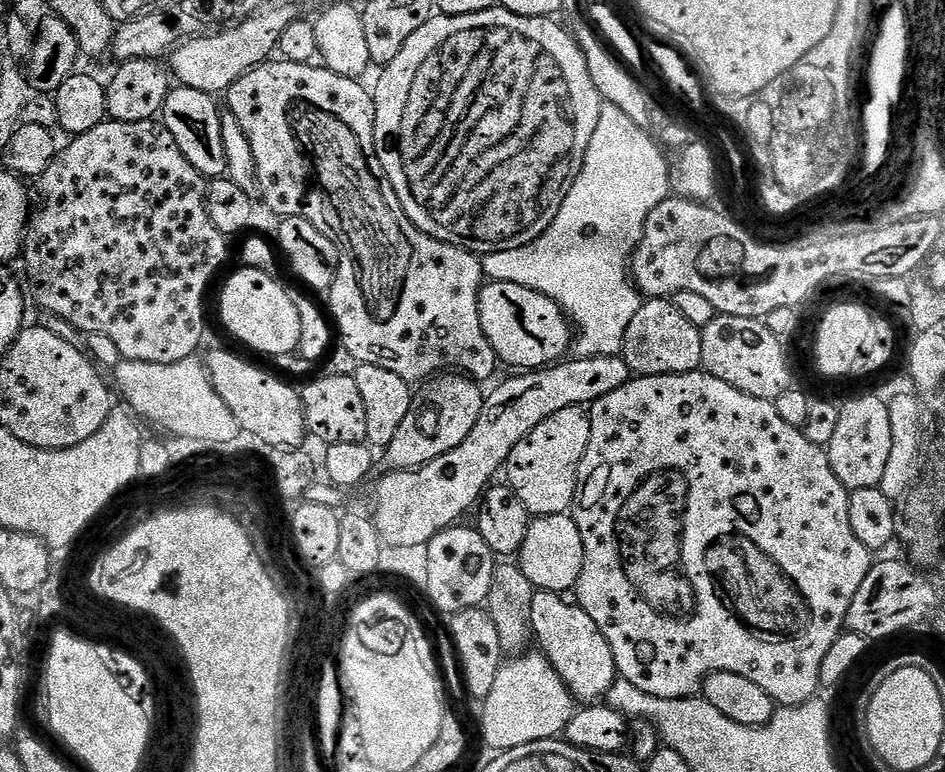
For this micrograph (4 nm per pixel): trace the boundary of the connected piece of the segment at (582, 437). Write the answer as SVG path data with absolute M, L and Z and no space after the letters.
M575 404L566 410L558 410L558 414L550 414L542 426L534 426L534 430L530 430L514 450L510 450L506 483L518 498L522 498L522 506L526 506L529 516L562 516L571 509L576 502L576 488L580 484L578 466L582 462L582 454L586 454L586 446L590 446L590 412L587 407Z

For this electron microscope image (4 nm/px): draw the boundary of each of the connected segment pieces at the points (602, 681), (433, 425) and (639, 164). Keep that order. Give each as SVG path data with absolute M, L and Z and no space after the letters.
M535 591L531 612L533 635L573 697L582 702L596 702L607 695L618 679L613 651L590 614L586 614L578 604L565 600L559 593Z
M441 374L427 381L413 395L410 414L406 414L398 434L394 434L394 442L390 442L390 446L383 449L382 464L385 464L383 467L390 472L405 472L411 468L420 468L426 462L434 462L434 458L442 458L442 454L454 450L454 446L462 446L462 442L466 442L466 434L474 430L478 414L482 414L486 392L480 388L483 387L477 381L463 374Z
M605 103L600 109L598 130L594 130L594 138L590 138L590 146L586 150L586 158L584 159L582 170L578 174L574 186L570 186L570 194L566 194L566 202L562 202L562 210L558 210L558 218L554 218L554 222L550 222L550 226L541 236L534 238L534 242L530 242L526 246L518 246L518 250L502 250L483 257L484 275L489 281L514 282L518 286L526 286L530 290L538 290L538 294L550 298L564 309L565 316L569 317L571 323L576 327L574 332L574 352L577 357L621 355L624 351L624 339L626 338L626 330L630 326L630 318L634 318L634 314L638 314L642 303L642 293L630 279L632 253L636 251L636 247L640 245L640 239L644 237L644 227L654 210L654 206L658 206L664 200L669 199L670 196L670 192L668 192L668 186L670 190L670 164L664 161L663 154L665 155L665 153L662 151L661 145L655 139L652 141L650 137L652 136L648 130L640 129L636 126L633 119L629 115L624 114L618 106Z

